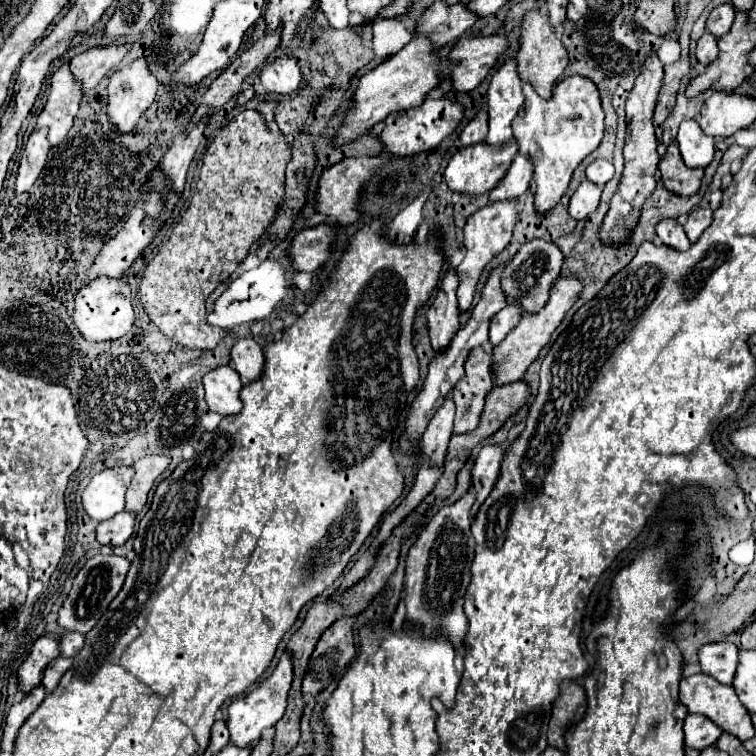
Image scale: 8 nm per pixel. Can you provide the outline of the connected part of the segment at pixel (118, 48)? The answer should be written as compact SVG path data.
M131 43L125 45L105 45L105 47L91 47L71 59L71 71L75 77L83 81L85 93L93 89L109 71L117 67L121 59L131 49Z

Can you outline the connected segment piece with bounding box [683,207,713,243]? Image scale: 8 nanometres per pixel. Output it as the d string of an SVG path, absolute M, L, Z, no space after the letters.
M695 207L689 213L689 219L683 227L685 227L685 233L687 233L691 243L695 243L695 239L711 225L711 221L713 221L711 217L713 217L713 211L711 209L701 209L701 207Z

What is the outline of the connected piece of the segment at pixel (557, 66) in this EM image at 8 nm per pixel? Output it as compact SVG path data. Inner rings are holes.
M533 9L523 15L521 21L521 37L519 37L519 51L517 51L517 69L523 83L535 85L535 91L547 99L551 97L551 89L557 83L557 79L563 75L567 67L569 55L563 47L561 39L557 37L555 29L549 23L549 15L543 9Z

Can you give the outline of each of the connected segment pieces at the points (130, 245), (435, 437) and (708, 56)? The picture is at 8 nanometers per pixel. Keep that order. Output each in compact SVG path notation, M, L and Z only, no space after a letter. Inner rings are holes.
M139 203L131 211L121 231L103 245L101 253L87 269L87 277L83 279L83 283L87 285L101 275L119 277L125 269L133 265L133 261L143 253L143 249L149 247L153 237L155 237L155 221L143 215L141 203Z
M445 397L439 413L435 413L421 437L423 455L437 465L443 465L449 439L453 435L453 417L455 417L455 403L451 397Z
M703 33L703 37L697 41L697 51L695 51L697 59L703 65L709 65L709 63L713 63L717 59L717 53L719 53L717 39L711 33Z

